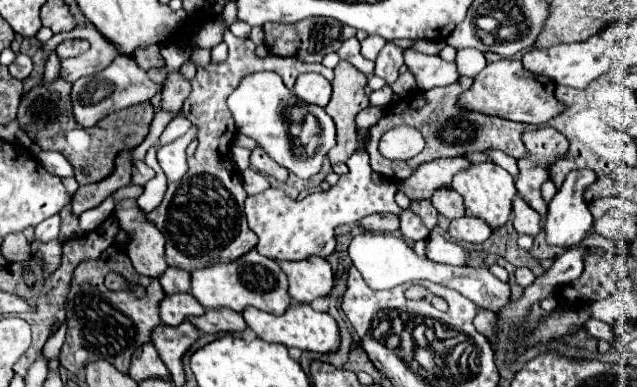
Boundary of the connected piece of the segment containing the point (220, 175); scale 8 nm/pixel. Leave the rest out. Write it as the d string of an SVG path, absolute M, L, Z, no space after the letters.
M225 26L225 44L229 46L229 56L219 66L207 66L203 70L197 70L195 78L191 80L191 94L189 94L189 120L197 126L197 140L199 148L193 158L189 158L189 170L179 182L171 182L163 202L159 208L149 212L149 218L159 226L159 230L165 234L167 244L167 264L177 266L181 270L195 270L205 268L217 262L231 262L255 248L257 234L245 224L245 212L243 202L247 198L247 192L241 186L241 176L231 164L227 156L227 168L221 162L219 144L231 146L233 132L229 128L235 128L233 116L227 108L227 96L237 86L237 80L241 80L241 74L271 70L277 72L285 86L291 90L297 76L305 72L317 72L325 76L327 80L333 80L333 70L325 68L323 64L305 64L297 58L281 58L281 56L257 56L255 44L251 40L241 40L231 34L231 30Z

